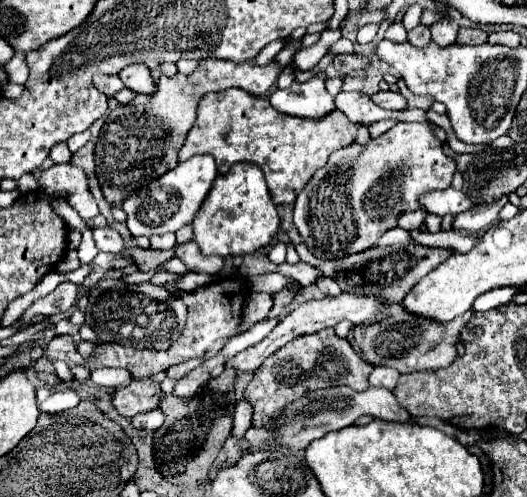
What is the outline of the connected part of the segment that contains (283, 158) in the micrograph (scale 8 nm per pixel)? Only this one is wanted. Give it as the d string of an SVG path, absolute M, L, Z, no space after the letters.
M230 88L206 94L200 100L196 122L180 148L178 160L184 162L196 154L210 154L220 174L226 174L236 162L252 162L262 168L274 204L292 204L312 174L326 164L328 156L354 142L356 130L358 124L350 122L340 110L332 110L322 118L288 116L274 110L266 98Z

